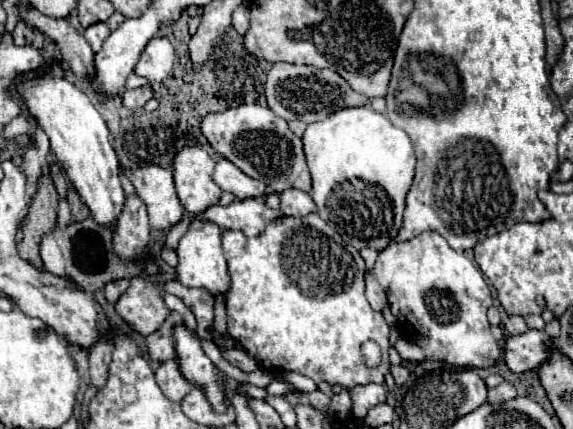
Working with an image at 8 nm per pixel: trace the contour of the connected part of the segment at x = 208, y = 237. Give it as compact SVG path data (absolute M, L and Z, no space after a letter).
M192 217L190 227L188 227L186 235L180 239L180 245L176 249L176 255L180 259L176 271L178 271L178 279L180 279L182 285L204 287L214 295L228 291L230 277L228 277L226 259L224 259L224 253L222 253L222 247L220 247L220 239L222 239L222 229L216 223Z

